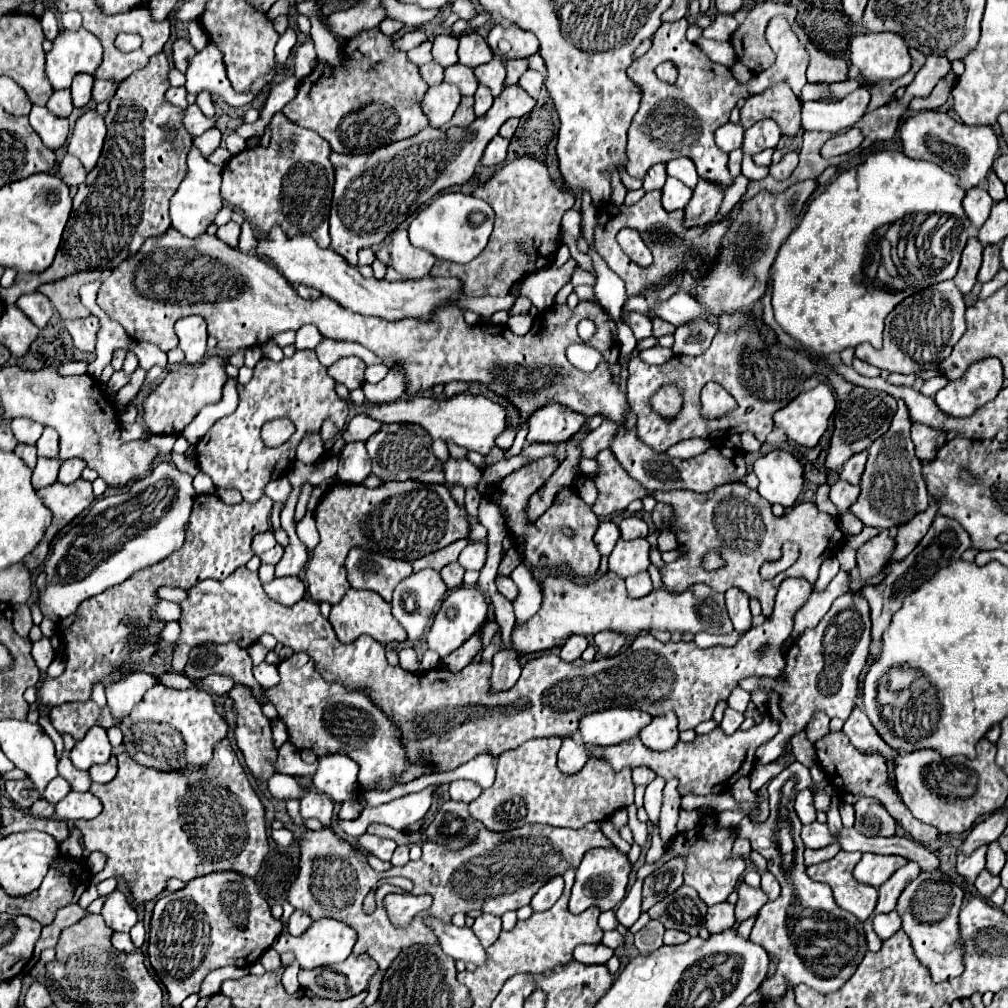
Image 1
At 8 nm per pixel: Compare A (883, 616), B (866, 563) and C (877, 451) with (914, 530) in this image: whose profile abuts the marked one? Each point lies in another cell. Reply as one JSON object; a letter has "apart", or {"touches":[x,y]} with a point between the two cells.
{"A":{"touches":[918,543]},"B":{"touches":[893,550]},"C":{"touches":[915,516]}}

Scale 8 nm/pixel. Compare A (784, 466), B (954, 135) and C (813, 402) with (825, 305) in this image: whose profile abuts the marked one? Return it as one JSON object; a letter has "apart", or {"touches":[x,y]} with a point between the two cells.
{"A":"apart","B":{"touches":[937,165]},"C":"apart"}

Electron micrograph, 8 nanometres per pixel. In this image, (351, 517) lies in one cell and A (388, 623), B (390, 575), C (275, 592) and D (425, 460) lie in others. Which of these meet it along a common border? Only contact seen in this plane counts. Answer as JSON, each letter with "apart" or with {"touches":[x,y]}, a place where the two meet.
{"A":{"touches":[342,597]},"B":{"touches":[375,553]},"C":{"touches":[305,588]},"D":{"touches":[398,480]}}

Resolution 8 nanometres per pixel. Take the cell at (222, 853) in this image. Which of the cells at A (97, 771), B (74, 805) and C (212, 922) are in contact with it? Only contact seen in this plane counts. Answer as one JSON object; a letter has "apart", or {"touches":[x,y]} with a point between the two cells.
{"A":{"touches":[113,778]},"B":{"touches":[97,814]},"C":{"touches":[221,870]}}

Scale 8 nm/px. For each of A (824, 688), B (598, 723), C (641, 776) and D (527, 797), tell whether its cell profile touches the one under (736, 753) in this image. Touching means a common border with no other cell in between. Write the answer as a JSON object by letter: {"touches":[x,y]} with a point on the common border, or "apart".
{"A":{"touches":[770,739]},"B":{"touches":[613,744]},"C":{"touches":[646,767]},"D":{"touches":[609,763]}}

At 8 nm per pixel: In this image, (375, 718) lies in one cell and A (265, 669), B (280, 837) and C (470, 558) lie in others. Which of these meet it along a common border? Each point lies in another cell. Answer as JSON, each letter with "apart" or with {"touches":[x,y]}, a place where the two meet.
{"A":{"touches":[279,677]},"B":"apart","C":"apart"}

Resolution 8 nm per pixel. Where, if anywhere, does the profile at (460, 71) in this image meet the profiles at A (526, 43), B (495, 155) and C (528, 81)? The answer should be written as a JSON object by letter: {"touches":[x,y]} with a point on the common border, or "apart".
{"A":"apart","B":"apart","C":"apart"}

